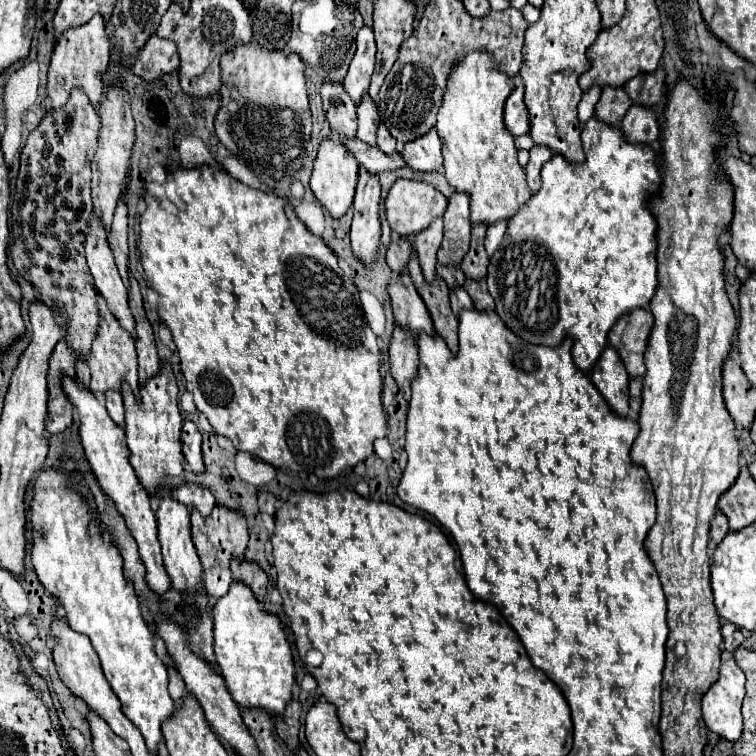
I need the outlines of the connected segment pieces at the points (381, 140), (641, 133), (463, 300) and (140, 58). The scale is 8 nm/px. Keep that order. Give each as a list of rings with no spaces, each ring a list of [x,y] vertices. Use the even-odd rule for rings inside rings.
[[[381,124],[379,126],[379,132],[377,132],[377,144],[379,148],[385,152],[385,154],[395,154],[397,152],[397,142],[395,138],[387,132],[387,128]]]
[[[631,106],[621,120],[621,132],[633,144],[653,144],[659,138],[655,112],[651,108]]]
[[[455,288],[451,292],[451,308],[453,308],[455,316],[459,316],[461,310],[473,310],[473,300],[467,296],[467,292],[463,288]]]
[[[155,34],[147,40],[147,44],[139,52],[135,52],[135,64],[129,66],[129,70],[143,80],[155,80],[177,68],[179,68],[179,54],[175,44]]]

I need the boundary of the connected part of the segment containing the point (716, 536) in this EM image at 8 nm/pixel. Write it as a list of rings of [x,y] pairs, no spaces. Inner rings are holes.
[[[719,512],[715,516],[715,520],[711,522],[711,540],[713,540],[713,544],[721,544],[723,536],[727,536],[727,532],[729,532],[727,516],[723,516],[723,512]]]

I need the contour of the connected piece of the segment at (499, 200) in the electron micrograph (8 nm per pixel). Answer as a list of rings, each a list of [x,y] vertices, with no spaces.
[[[471,52],[463,62],[455,66],[449,78],[449,86],[443,96],[443,104],[437,114],[437,132],[443,142],[443,166],[445,178],[453,186],[455,192],[463,192],[471,196],[471,224],[495,224],[497,220],[511,220],[515,212],[531,198],[527,190],[525,172],[517,162],[517,150],[513,146],[513,136],[507,134],[503,124],[503,104],[507,96],[513,92],[515,82],[501,70],[497,70],[487,52]]]

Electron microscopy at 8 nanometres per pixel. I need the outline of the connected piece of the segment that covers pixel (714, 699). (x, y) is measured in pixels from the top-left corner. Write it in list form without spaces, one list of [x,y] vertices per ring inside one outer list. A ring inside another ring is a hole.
[[[723,652],[721,654],[721,674],[719,674],[719,680],[703,696],[703,720],[705,720],[707,728],[711,732],[723,736],[725,740],[731,740],[731,742],[739,740],[741,738],[741,728],[743,728],[743,720],[741,720],[743,696],[745,696],[745,674],[735,664],[733,654],[731,652]]]

